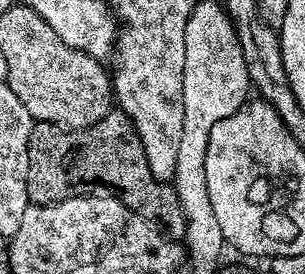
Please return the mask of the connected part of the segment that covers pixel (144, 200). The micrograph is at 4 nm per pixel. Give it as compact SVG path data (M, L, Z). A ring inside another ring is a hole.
M119 110L107 112L98 122L94 122L94 126L89 128L62 128L58 124L46 124L43 122L33 123L32 133L30 134L30 142L28 143L28 169L26 170L26 186L28 187L28 199L33 204L57 204L63 200L69 200L75 196L91 196L96 193L104 193L120 200L134 214L138 214L143 220L148 220L151 224L161 229L165 236L172 237L173 240L180 242L184 239L184 231L186 230L186 218L182 210L182 202L178 198L175 187L171 183L154 178L154 174L150 174L150 162L146 162L146 150L142 148L142 138L138 136L138 130L134 126L134 122L128 115Z

